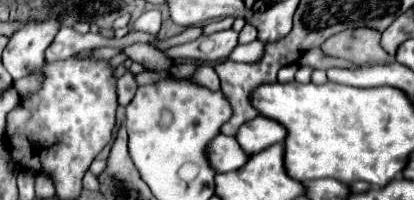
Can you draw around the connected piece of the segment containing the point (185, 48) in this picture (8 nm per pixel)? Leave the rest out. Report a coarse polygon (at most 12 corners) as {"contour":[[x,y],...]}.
{"contour":[[234,29],[202,35],[163,53],[170,59],[226,59],[236,45]]}

